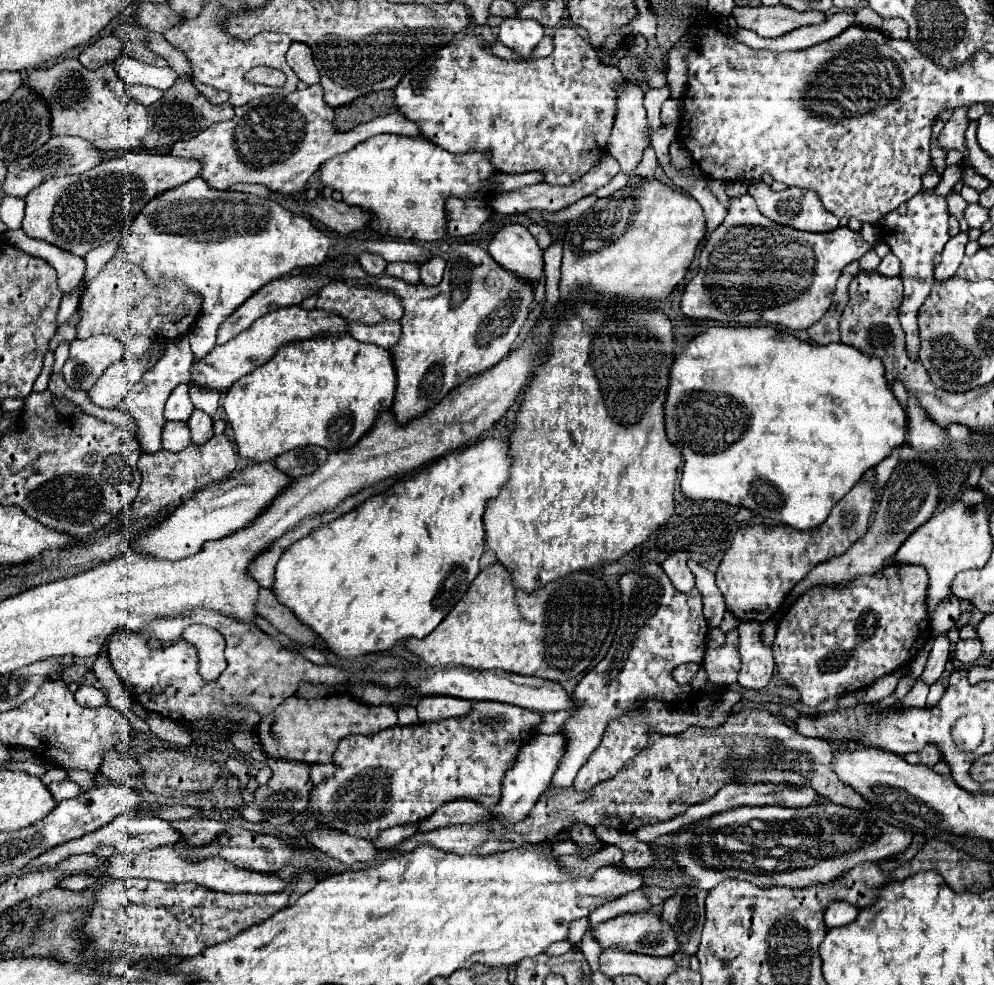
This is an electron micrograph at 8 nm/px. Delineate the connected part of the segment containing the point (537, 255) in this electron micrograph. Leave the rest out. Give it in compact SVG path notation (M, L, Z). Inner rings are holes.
M507 224L497 232L489 244L489 254L499 266L523 276L523 280L531 280L535 286L543 278L543 252L521 224Z

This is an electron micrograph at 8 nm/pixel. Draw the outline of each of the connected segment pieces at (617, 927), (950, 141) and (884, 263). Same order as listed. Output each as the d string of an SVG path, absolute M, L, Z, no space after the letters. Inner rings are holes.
M643 912L643 914L625 914L625 916L617 916L609 922L597 924L593 928L593 936L599 942L599 946L603 950L607 948L621 948L623 952L633 952L633 954L649 954L649 956L673 956L679 948L677 944L677 936L673 932L673 928L665 922L661 922L659 916L651 914L651 912Z
M955 108L951 120L945 124L945 128L939 134L939 144L945 150L965 152L965 130L967 130L967 126L969 126L967 108Z
M889 252L889 254L881 260L881 264L879 264L877 272L879 272L881 276L899 276L899 274L901 274L901 266L899 266L897 256Z

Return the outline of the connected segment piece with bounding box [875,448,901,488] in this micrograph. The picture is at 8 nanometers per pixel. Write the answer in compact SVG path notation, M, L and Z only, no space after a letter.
M901 448L895 450L889 458L885 458L879 466L875 466L875 486L879 486L879 488L885 486L885 482L889 480L889 476L891 476L895 464L899 462L899 452L901 452Z

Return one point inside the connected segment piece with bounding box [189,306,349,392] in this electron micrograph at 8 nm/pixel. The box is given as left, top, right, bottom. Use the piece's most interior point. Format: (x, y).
(225, 364)

